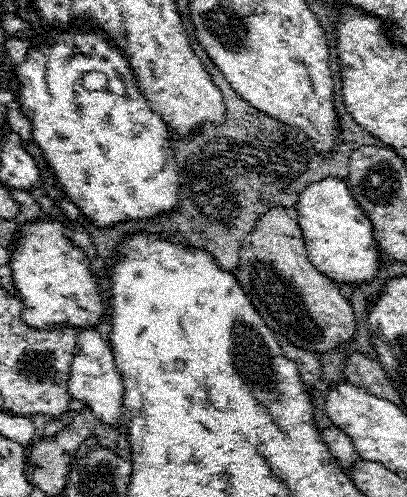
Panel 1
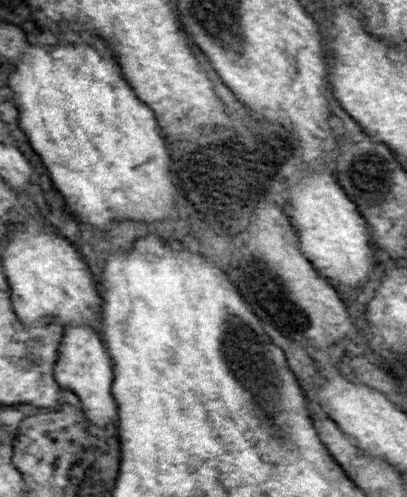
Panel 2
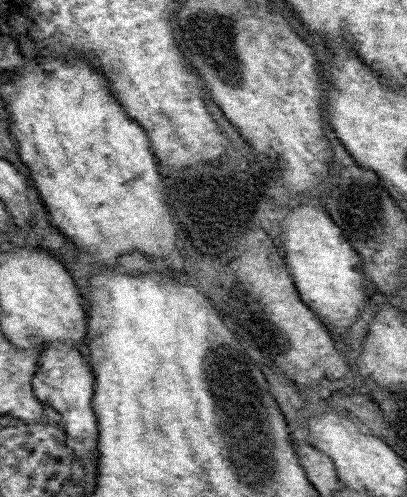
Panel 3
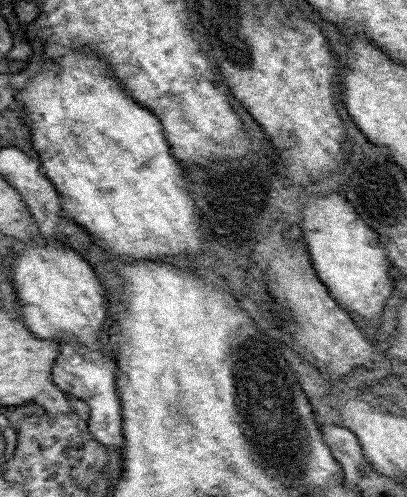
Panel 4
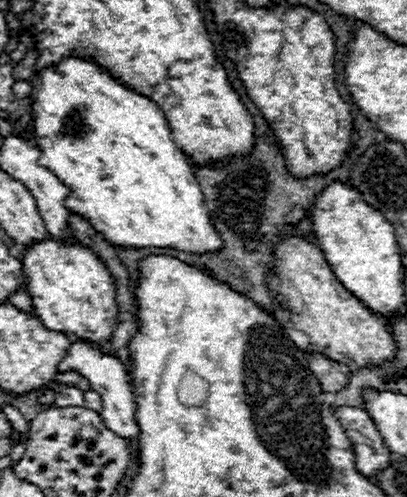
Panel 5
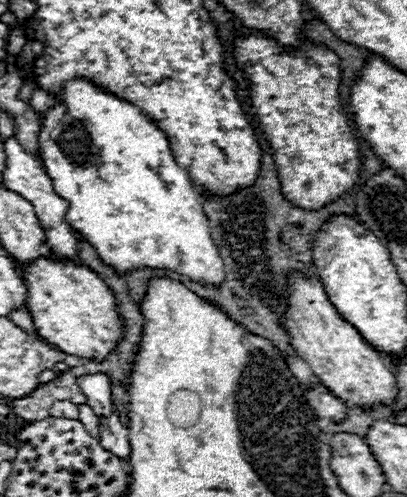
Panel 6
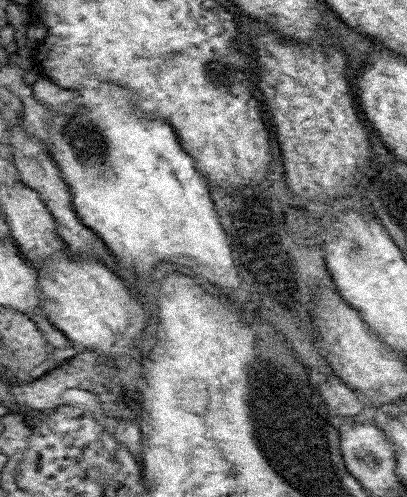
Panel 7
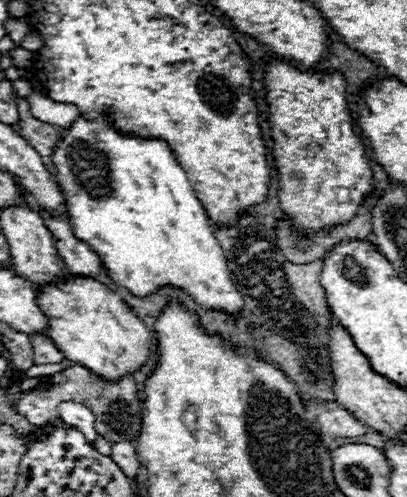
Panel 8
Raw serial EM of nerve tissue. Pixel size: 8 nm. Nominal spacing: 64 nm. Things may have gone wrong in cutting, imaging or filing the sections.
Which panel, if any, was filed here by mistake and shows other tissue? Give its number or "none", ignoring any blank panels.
none

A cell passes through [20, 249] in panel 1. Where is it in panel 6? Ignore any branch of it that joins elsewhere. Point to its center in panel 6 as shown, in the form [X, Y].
[73, 307]

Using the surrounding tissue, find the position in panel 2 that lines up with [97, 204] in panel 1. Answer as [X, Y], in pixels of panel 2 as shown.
[84, 192]

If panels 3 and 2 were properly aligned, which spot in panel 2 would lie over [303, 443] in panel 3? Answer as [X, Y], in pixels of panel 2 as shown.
[326, 420]

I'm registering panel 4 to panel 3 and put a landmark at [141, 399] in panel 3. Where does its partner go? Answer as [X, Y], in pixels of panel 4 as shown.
[162, 383]

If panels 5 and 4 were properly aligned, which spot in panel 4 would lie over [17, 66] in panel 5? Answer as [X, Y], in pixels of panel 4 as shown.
[19, 75]

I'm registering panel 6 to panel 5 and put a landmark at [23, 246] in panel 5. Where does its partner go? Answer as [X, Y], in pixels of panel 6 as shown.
[19, 255]

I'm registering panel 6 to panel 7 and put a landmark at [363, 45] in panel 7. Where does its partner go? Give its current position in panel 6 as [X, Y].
[360, 62]

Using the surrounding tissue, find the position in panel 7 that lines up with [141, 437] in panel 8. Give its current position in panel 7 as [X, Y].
[150, 423]

